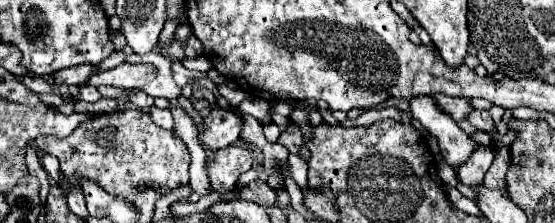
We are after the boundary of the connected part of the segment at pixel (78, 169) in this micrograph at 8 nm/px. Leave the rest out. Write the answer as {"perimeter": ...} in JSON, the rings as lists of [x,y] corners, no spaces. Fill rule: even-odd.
{"perimeter":[[[127,109],[127,111],[121,111],[121,113],[113,113],[113,115],[93,115],[93,121],[87,121],[85,125],[79,125],[79,129],[73,131],[69,137],[65,137],[65,139],[59,139],[59,137],[37,137],[33,141],[33,145],[37,149],[49,153],[49,155],[55,155],[59,159],[59,163],[61,163],[61,171],[65,173],[65,177],[73,185],[77,185],[77,177],[87,177],[91,181],[97,181],[109,195],[121,197],[121,199],[125,199],[129,203],[135,201],[139,191],[155,189],[157,193],[167,195],[173,189],[189,183],[189,151],[187,151],[185,143],[181,139],[175,139],[171,131],[165,131],[165,129],[157,127],[151,121],[147,109],[143,109],[143,111]],[[105,125],[113,125],[117,129],[115,137],[105,137],[105,139],[117,141],[117,149],[101,149],[97,145],[97,139],[103,137],[103,135],[99,135],[99,129],[103,129]]]}

